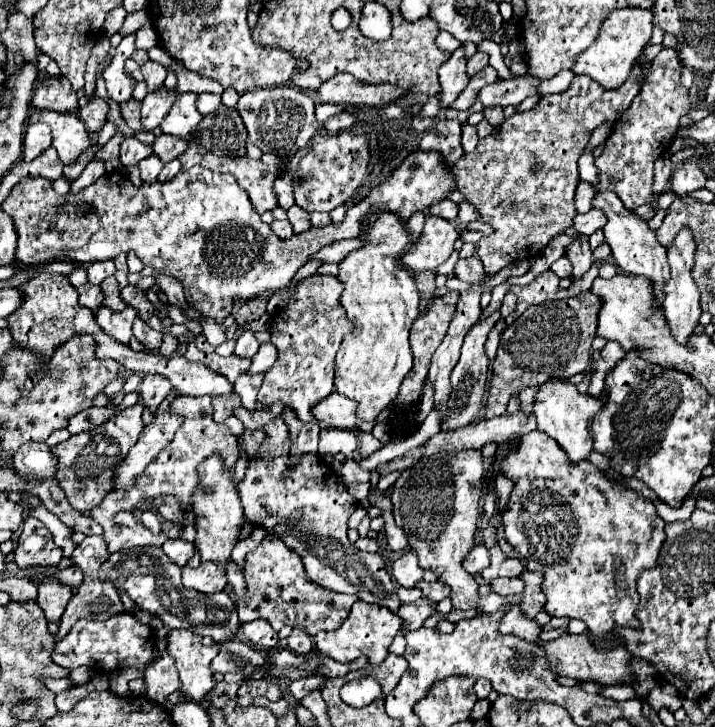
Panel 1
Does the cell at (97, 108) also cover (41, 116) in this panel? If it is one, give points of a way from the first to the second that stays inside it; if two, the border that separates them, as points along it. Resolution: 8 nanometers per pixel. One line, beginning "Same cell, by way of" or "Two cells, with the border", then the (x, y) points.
Two cells, with the border (77, 113), (78, 117), (80, 117), (81, 119), (81, 122), (84, 122), (84, 125), (87, 127), (89, 134), (93, 136)

